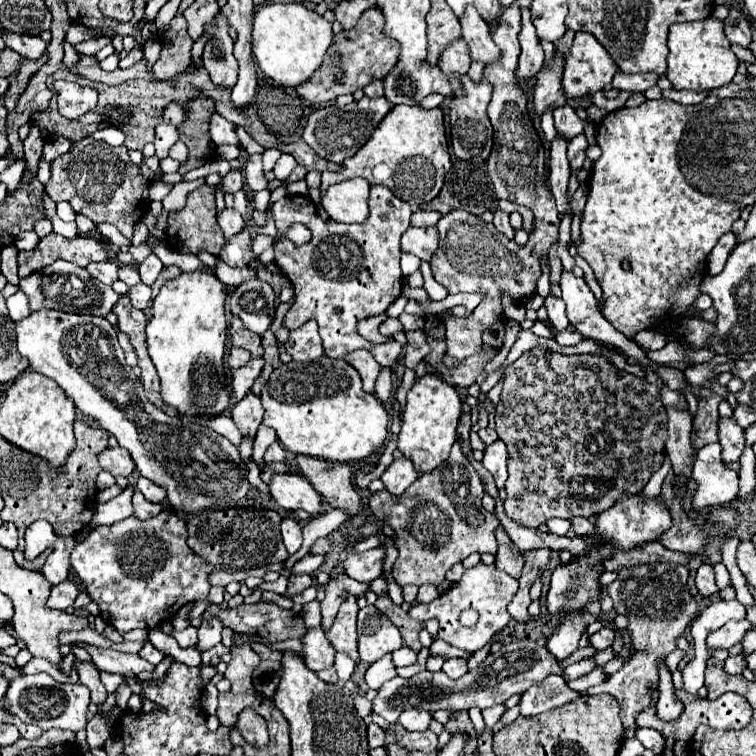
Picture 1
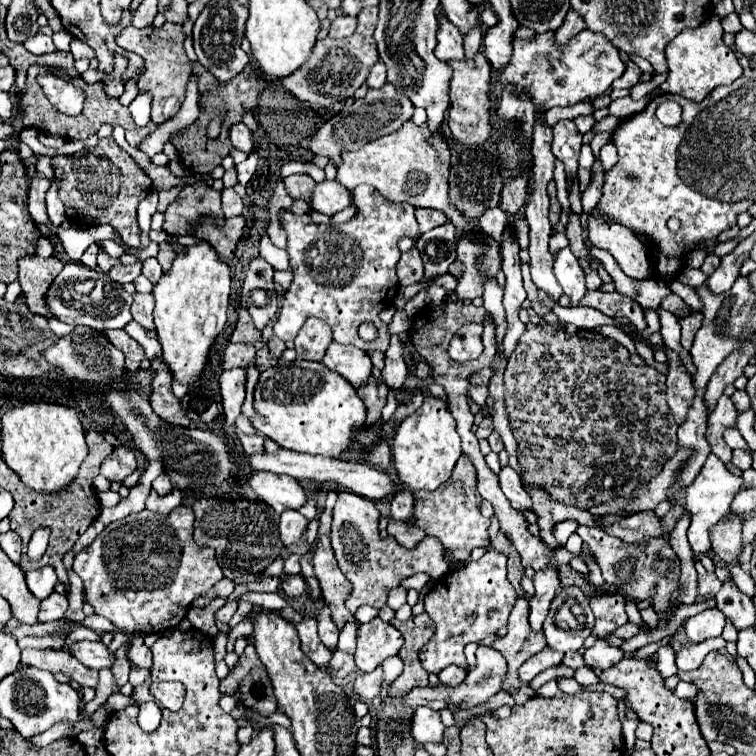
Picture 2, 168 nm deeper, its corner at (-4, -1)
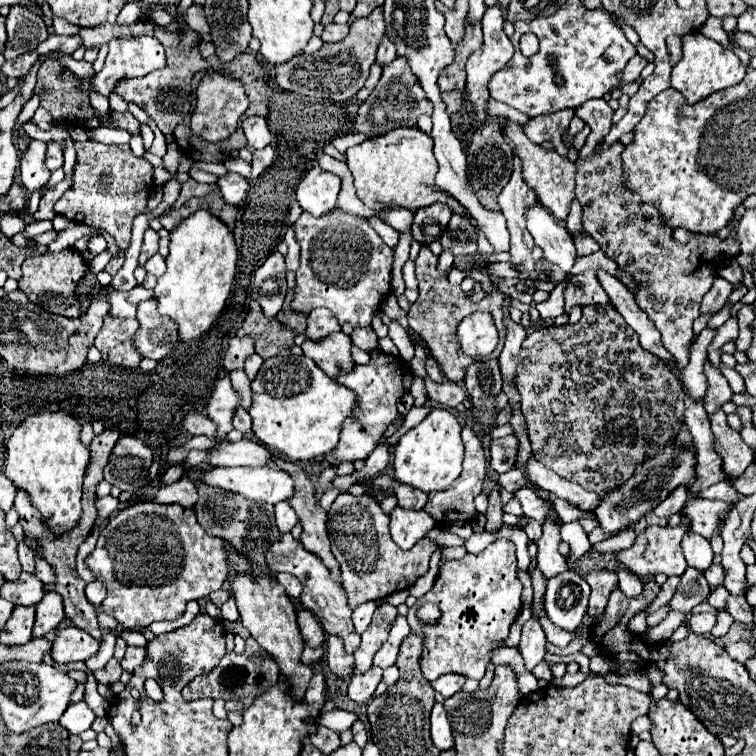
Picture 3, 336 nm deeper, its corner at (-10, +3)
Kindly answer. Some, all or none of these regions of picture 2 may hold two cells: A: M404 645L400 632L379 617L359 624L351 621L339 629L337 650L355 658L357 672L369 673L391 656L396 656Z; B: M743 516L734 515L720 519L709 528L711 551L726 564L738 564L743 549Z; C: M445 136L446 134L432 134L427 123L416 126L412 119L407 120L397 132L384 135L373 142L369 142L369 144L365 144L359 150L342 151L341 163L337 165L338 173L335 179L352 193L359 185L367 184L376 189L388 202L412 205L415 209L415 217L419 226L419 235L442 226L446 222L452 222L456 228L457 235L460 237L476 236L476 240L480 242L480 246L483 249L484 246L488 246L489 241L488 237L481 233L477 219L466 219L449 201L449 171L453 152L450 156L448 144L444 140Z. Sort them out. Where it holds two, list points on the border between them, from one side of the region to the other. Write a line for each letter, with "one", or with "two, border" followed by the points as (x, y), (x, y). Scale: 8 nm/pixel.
A: two, border (359, 624), (356, 628), (354, 654)
B: one
C: two, border (415, 209), (418, 207), (439, 209), (449, 221)

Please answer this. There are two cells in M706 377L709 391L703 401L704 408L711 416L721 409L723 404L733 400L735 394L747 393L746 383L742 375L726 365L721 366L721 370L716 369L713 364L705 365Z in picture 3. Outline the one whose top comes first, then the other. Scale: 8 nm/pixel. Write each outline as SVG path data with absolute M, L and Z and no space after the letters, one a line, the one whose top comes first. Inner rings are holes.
M707 363L705 365L705 371L709 391L706 393L703 405L708 416L711 416L720 410L723 404L732 401L735 392L730 388L726 377L713 364Z
M726 365L721 366L721 373L728 380L728 384L730 384L730 388L732 388L735 394L744 394L747 393L746 383L742 378L742 375L735 370L735 368L729 368Z

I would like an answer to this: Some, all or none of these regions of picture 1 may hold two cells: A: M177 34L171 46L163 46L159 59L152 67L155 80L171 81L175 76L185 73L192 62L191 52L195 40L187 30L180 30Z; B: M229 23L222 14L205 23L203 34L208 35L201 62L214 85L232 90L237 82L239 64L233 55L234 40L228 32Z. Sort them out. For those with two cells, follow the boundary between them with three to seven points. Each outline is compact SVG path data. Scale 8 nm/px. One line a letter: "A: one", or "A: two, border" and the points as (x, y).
A: one
B: one

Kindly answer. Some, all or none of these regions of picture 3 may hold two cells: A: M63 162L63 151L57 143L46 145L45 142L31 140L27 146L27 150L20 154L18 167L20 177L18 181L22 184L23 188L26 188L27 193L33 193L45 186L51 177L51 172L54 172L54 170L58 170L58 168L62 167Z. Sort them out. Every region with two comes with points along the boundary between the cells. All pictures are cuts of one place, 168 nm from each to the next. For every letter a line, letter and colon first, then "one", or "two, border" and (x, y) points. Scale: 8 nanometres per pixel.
A: two, border (47, 145), (42, 165), (50, 173)

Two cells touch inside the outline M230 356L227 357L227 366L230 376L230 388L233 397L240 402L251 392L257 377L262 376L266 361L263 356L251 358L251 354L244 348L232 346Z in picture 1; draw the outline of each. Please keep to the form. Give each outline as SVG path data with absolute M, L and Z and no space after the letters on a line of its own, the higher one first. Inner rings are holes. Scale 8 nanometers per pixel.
M232 346L229 352L230 356L227 357L228 369L244 367L244 364L250 361L251 354L244 348Z
M260 356L259 358L250 358L250 361L244 364L244 367L228 369L231 392L238 402L251 392L251 387L257 377L262 376L261 372L265 363L264 357Z

